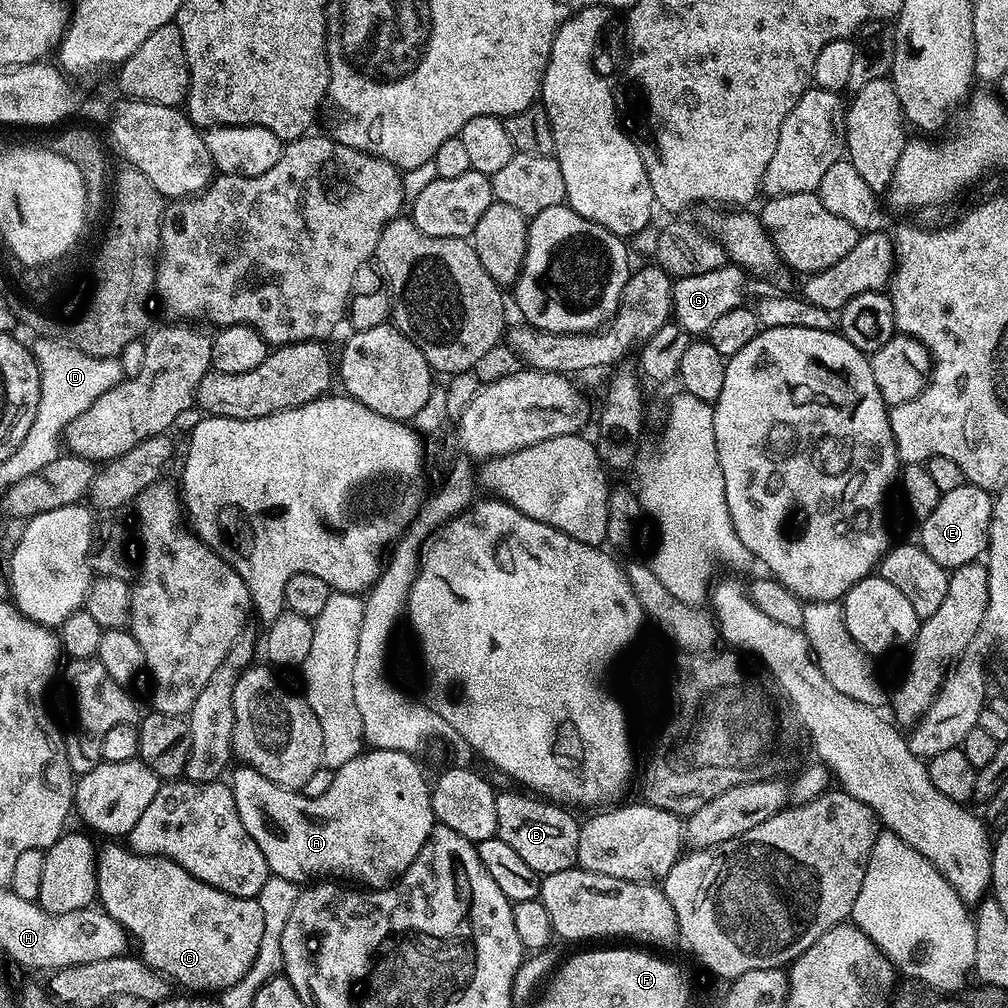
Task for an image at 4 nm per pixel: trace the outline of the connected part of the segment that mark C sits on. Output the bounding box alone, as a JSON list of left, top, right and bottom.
[96,842,264,994]

